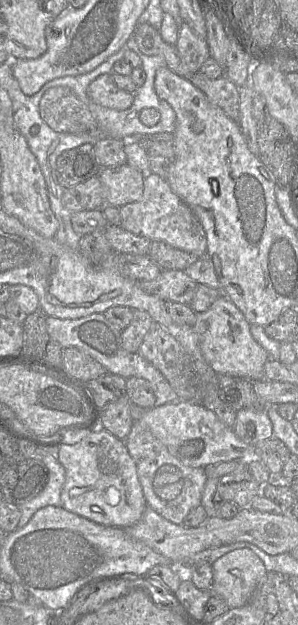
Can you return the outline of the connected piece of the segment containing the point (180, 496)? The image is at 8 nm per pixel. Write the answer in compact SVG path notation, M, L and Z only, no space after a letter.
M139 420L133 422L124 443L136 464L147 506L166 520L177 525L182 524L187 514L201 505L207 480L205 469L184 465Z

